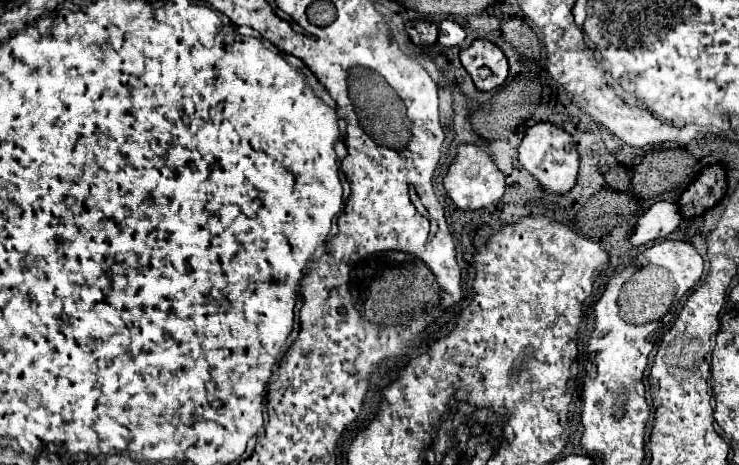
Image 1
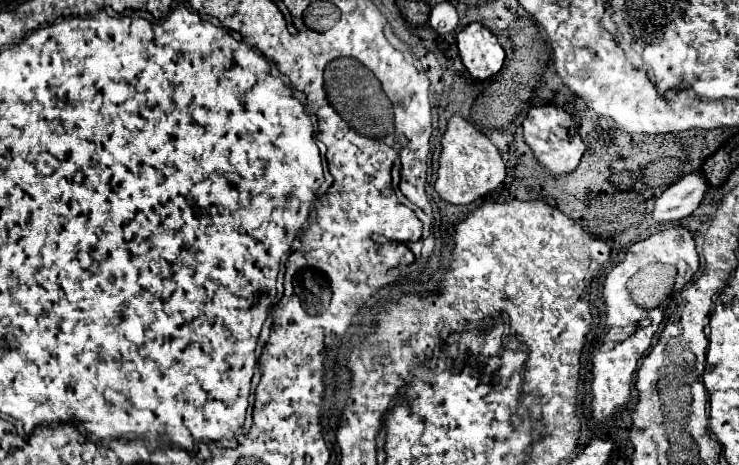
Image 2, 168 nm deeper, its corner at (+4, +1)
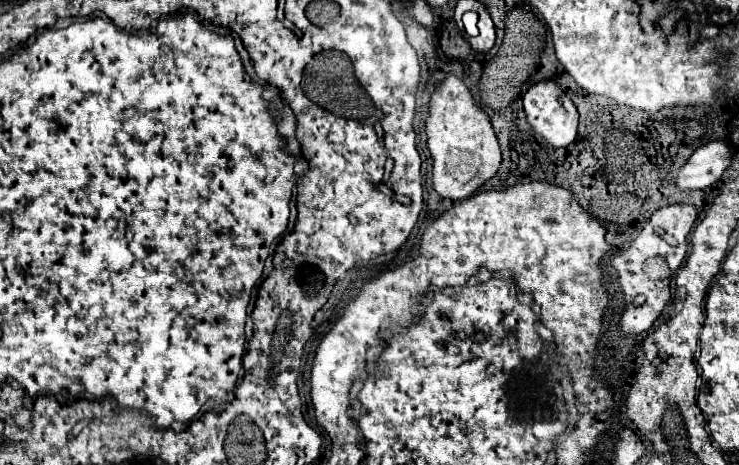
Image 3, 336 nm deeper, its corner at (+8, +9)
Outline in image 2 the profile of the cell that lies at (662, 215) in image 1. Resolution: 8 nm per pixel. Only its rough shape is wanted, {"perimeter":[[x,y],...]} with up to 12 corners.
{"perimeter":[[684,175],[658,197],[654,219],[674,223],[702,203],[708,181]]}

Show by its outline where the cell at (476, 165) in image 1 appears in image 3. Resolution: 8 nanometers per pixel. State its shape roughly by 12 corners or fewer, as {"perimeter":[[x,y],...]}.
{"perimeter":[[450,75],[426,119],[434,189],[458,201],[500,169],[488,115]]}

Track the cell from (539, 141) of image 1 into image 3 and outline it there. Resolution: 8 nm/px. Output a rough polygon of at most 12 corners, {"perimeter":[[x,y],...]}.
{"perimeter":[[554,81],[526,91],[528,125],[548,147],[578,137],[578,111]]}

